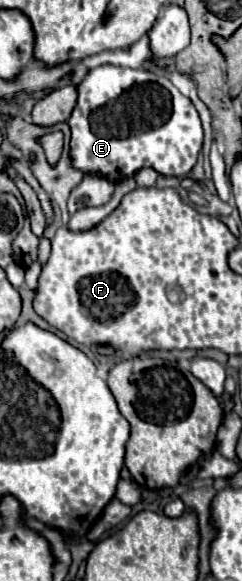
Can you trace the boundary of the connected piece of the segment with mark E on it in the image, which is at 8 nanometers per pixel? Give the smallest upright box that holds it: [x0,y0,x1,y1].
[69,65,203,183]

